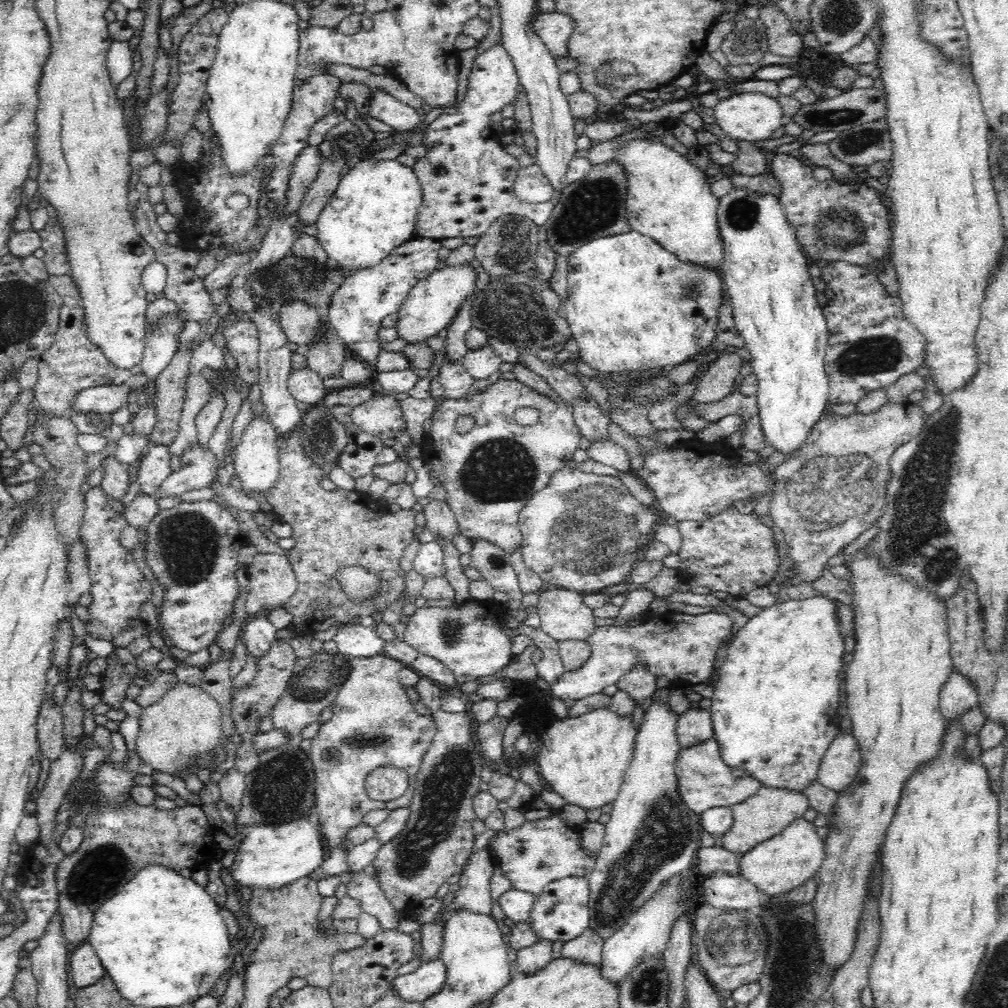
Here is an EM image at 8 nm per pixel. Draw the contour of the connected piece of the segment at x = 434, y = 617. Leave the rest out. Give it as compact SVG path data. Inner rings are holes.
M488 601L458 602L452 608L438 606L421 607L410 616L404 641L413 646L419 654L440 659L454 673L460 686L469 680L493 675L504 668L514 657L512 643L507 633L500 628L498 618L506 613L505 606ZM480 606L482 612L476 614L474 608Z

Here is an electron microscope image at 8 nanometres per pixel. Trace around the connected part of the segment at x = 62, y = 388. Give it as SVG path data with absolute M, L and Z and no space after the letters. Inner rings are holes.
M63 305L54 342L38 356L38 379L33 390L34 402L47 416L62 416L70 411L74 398L84 390L104 384L122 384L133 374L114 366L102 351L90 342L84 324L84 309Z

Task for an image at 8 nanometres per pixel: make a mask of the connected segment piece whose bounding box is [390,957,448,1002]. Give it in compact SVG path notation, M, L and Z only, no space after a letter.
M441 957L421 964L415 972L398 976L390 990L397 990L407 1002L424 1002L435 996L446 985L448 970Z

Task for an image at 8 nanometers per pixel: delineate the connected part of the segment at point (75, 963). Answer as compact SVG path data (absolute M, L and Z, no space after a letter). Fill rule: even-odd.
M84 942L69 956L70 976L78 989L84 989L99 982L105 971L94 947Z

